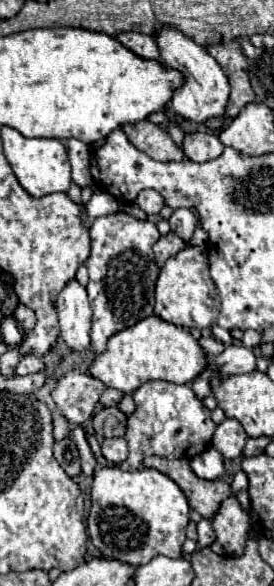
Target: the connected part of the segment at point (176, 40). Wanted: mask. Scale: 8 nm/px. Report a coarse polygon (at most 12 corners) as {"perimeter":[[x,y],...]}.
{"perimeter":[[171,26],[155,36],[167,68],[185,74],[171,110],[221,118],[229,80],[217,60]]}

